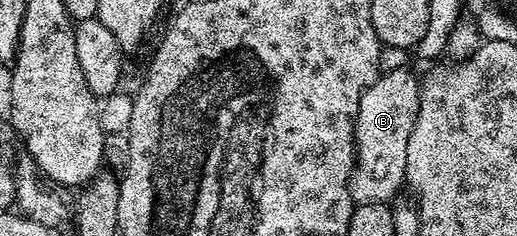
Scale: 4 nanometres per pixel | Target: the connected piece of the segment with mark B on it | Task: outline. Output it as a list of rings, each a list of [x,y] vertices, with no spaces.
[[[408,68],[383,71],[374,84],[366,88],[358,104],[356,164],[348,182],[353,203],[391,203],[400,186],[402,190],[405,185],[406,144],[410,144],[410,132],[414,132],[414,124],[418,120],[422,85],[421,79],[415,78],[410,71]]]

